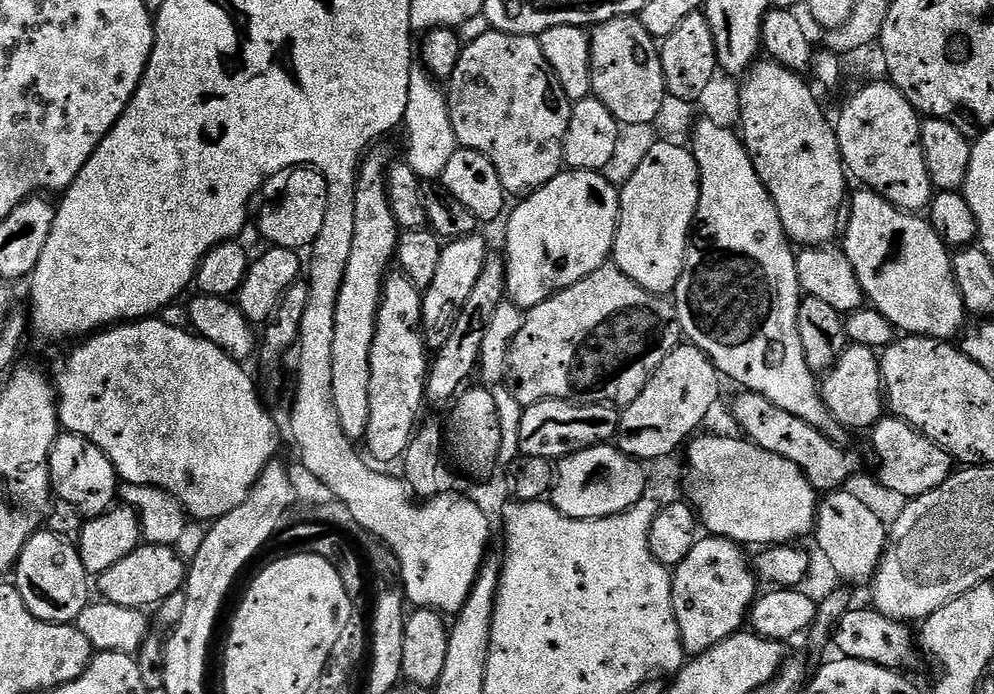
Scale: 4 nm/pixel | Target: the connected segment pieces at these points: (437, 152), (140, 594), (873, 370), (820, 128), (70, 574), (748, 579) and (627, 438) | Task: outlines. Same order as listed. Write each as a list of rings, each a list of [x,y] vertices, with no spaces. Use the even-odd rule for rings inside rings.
[[[414,66],[410,74],[409,95],[403,127],[406,130],[408,146],[406,162],[414,174],[424,182],[438,180],[446,170],[451,155],[458,147],[454,128],[450,123],[447,95],[437,81],[422,66]]]
[[[141,543],[122,562],[114,562],[110,570],[99,573],[94,580],[94,588],[100,591],[101,601],[114,608],[155,609],[175,592],[181,591],[186,583],[186,564],[180,561],[175,547],[167,544]]]
[[[849,343],[836,359],[836,365],[828,369],[819,389],[828,413],[845,430],[870,430],[885,415],[886,393],[880,378],[880,356],[866,346]]]
[[[771,58],[757,59],[750,69],[744,72],[739,81],[739,88],[738,132],[758,178],[766,186],[778,210],[778,218],[789,241],[793,245],[810,248],[831,245],[835,241],[832,239],[835,236],[837,239],[842,228],[840,207],[845,207],[846,197],[850,192],[850,180],[846,175],[844,159],[838,146],[836,129],[830,120],[824,117],[824,108],[820,105],[823,104],[821,97],[812,91],[811,83],[801,73],[791,72],[786,66]]]
[[[41,530],[22,546],[16,559],[14,583],[26,610],[42,622],[51,624],[75,624],[79,616],[90,606],[90,574],[82,566],[80,549],[75,543],[63,540],[58,534]]]
[[[705,535],[696,540],[686,558],[674,568],[674,618],[678,622],[680,641],[689,657],[710,650],[710,646],[745,627],[746,617],[758,595],[758,577],[744,552],[745,549],[733,540]]]
[[[687,342],[677,344],[674,351],[662,358],[662,366],[658,366],[650,382],[646,382],[642,394],[620,412],[620,451],[631,460],[641,462],[679,453],[680,443],[682,448],[719,402],[720,383],[720,371],[701,348]]]

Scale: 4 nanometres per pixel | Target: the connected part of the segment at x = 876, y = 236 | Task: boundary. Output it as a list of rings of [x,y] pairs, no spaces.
[[[859,189],[858,193],[855,192],[851,195],[850,203],[848,206],[848,211],[850,210],[850,216],[846,218],[846,223],[844,226],[844,231],[842,234],[842,240],[844,236],[844,241],[842,241],[842,247],[844,253],[850,260],[854,272],[858,276],[858,282],[860,289],[863,290],[865,294],[865,299],[869,302],[871,307],[879,310],[880,313],[888,321],[891,322],[897,328],[897,331],[904,333],[905,335],[913,336],[926,336],[933,340],[943,340],[945,342],[950,342],[961,335],[961,332],[965,329],[965,320],[968,319],[968,313],[965,310],[965,304],[962,302],[961,292],[958,290],[957,283],[954,282],[953,276],[953,266],[952,266],[952,254],[946,243],[941,239],[936,231],[932,228],[932,225],[928,223],[925,217],[915,213],[903,212],[900,208],[896,208],[892,203],[886,202],[884,198],[878,195],[876,192],[871,192],[868,189]]]

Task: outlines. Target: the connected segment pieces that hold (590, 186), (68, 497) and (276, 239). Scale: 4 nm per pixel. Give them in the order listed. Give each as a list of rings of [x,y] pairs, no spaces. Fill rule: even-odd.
[[[561,170],[555,178],[550,182],[546,182],[546,186],[542,186],[536,192],[532,192],[529,196],[523,197],[523,199],[517,203],[520,205],[518,205],[513,212],[511,209],[511,211],[507,213],[506,221],[508,220],[508,229],[504,232],[504,249],[502,249],[504,269],[506,270],[506,286],[508,287],[506,296],[507,299],[515,303],[517,307],[527,310],[538,306],[542,302],[546,302],[555,292],[561,292],[570,286],[574,286],[574,282],[578,282],[582,278],[594,274],[594,270],[598,270],[604,264],[609,263],[610,257],[612,256],[612,243],[616,241],[616,227],[618,226],[618,214],[620,213],[620,193],[617,185],[612,185],[606,177],[607,175],[599,172]]]
[[[61,431],[52,444],[48,469],[55,499],[70,502],[70,506],[74,506],[74,510],[78,510],[82,517],[100,516],[117,503],[122,481],[114,470],[114,462],[110,462],[110,458],[106,458],[106,454],[102,454],[94,442],[78,434]]]
[[[294,168],[271,176],[256,194],[254,201],[254,228],[260,231],[269,245],[293,250],[311,249],[312,243],[326,222],[328,180],[312,168]]]

